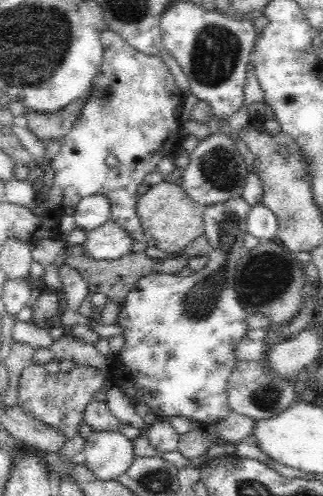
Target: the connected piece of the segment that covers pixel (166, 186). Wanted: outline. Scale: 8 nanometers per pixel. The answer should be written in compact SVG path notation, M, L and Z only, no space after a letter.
M169 180L152 185L137 201L137 214L143 228L143 240L150 246L162 249L170 256L182 255L188 244L196 240L196 237L205 234L202 210L205 208L198 208L197 203L190 199L181 185L172 184Z

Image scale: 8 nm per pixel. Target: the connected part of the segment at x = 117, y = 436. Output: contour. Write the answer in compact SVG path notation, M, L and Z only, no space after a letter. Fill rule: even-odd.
M120 431L93 432L85 439L84 464L88 470L100 480L115 480L126 472L134 458L132 439L122 435Z

